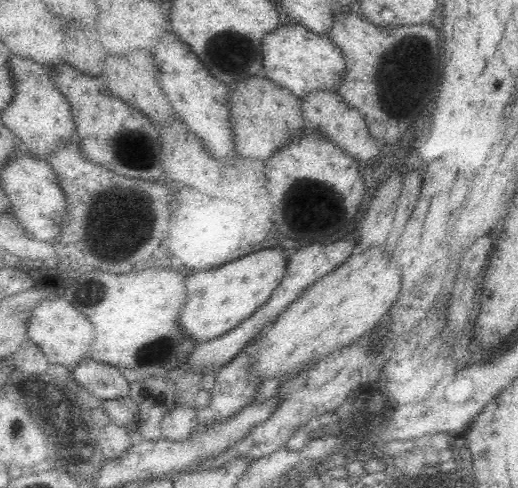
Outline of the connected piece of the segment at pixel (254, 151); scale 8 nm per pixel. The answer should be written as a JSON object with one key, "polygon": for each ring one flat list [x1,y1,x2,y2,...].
{"polygon":[[263,75,246,78,229,88,229,105,232,138,240,156,268,160,290,140,298,138,307,127,302,116,301,99]]}

